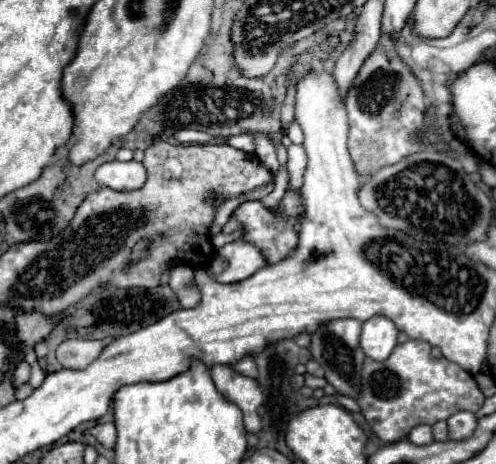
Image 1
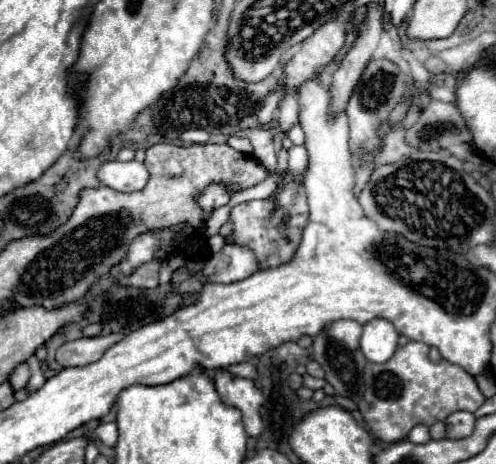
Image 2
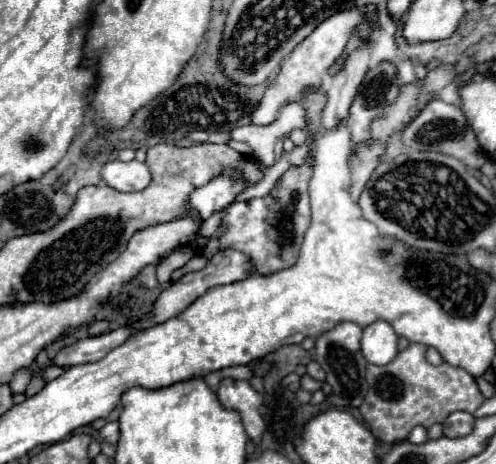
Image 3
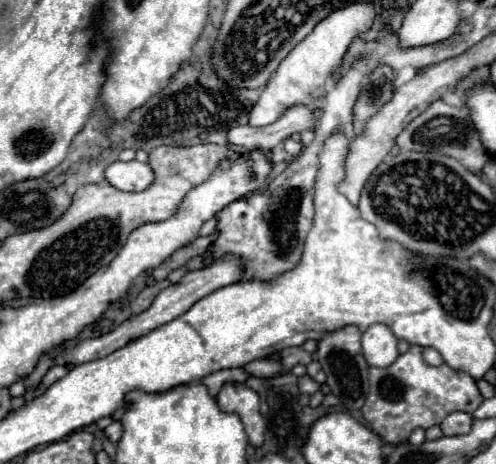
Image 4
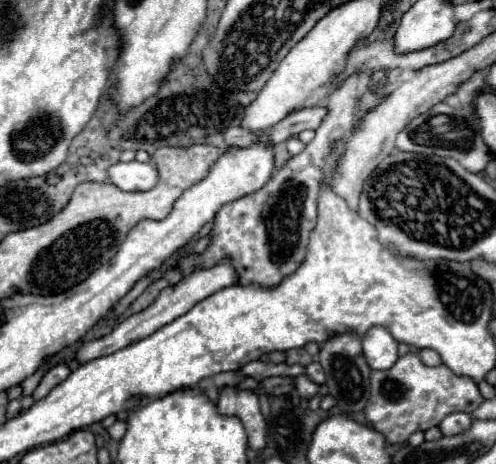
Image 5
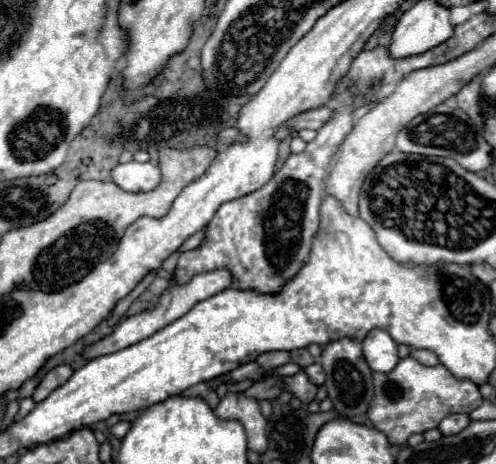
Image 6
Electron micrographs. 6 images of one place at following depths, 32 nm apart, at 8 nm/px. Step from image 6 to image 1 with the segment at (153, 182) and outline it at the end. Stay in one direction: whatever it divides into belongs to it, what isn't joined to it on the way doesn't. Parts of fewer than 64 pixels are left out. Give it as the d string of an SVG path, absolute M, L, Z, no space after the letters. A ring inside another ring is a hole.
M106 162L96 172L94 178L100 186L112 188L112 190L138 190L146 182L146 170L140 162Z

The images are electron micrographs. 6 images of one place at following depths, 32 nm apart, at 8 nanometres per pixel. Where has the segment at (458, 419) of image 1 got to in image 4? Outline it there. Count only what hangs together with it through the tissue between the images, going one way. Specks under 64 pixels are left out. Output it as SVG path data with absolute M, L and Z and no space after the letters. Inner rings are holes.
M452 412L442 422L442 432L444 432L444 436L460 436L464 432L470 432L472 420L474 418L468 412Z

